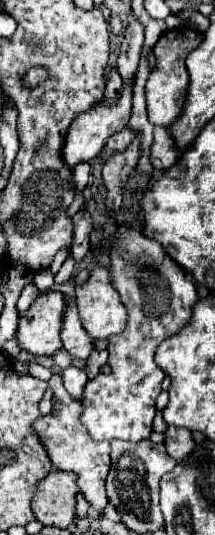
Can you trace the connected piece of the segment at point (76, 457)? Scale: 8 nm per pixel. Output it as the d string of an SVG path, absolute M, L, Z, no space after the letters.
M53 375L49 379L49 387L53 389L53 397L59 399L59 405L53 407L53 413L47 417L41 417L35 421L35 433L39 433L39 439L51 459L51 463L61 469L61 471L73 471L79 475L77 483L79 489L83 493L83 497L89 501L89 505L103 515L105 507L107 507L107 495L105 495L105 479L107 473L111 469L111 457L109 457L109 443L95 443L91 439L91 435L87 433L87 429L81 423L81 415L83 415L83 403L73 401L65 387L63 387L63 379L61 375Z

